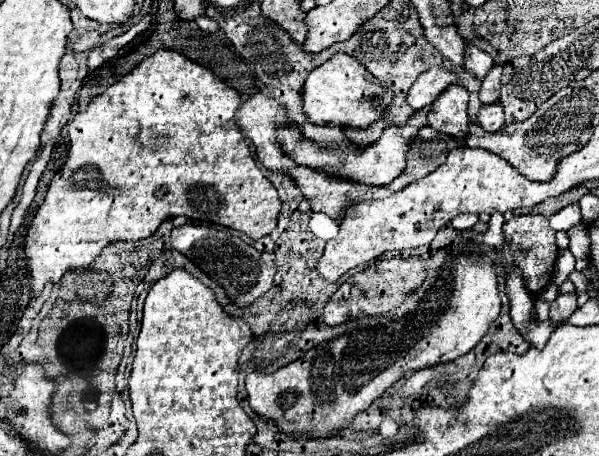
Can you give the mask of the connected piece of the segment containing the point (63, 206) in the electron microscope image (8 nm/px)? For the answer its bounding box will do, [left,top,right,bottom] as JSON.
[23,50,281,298]

